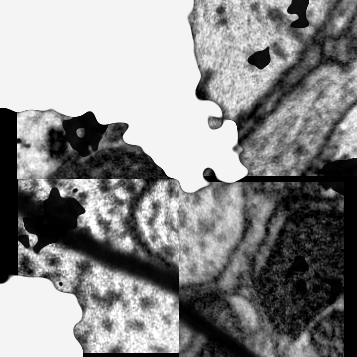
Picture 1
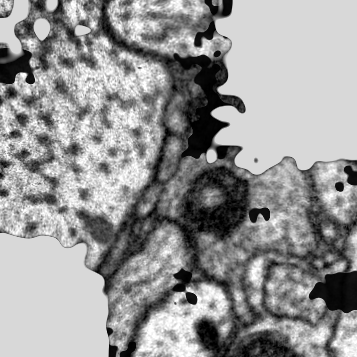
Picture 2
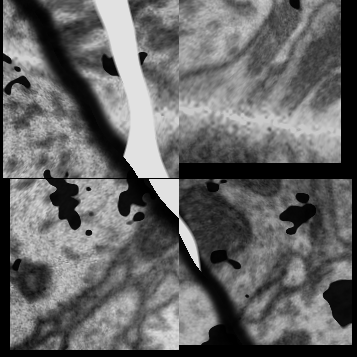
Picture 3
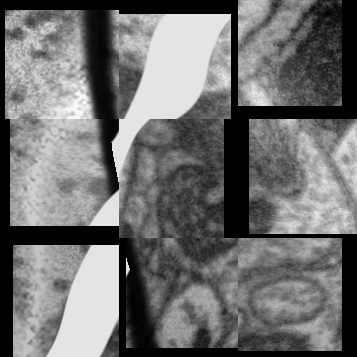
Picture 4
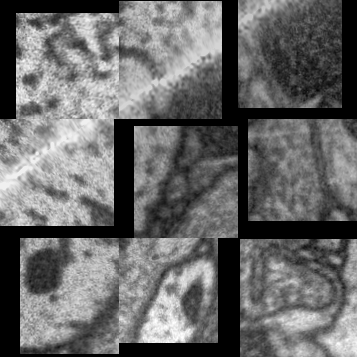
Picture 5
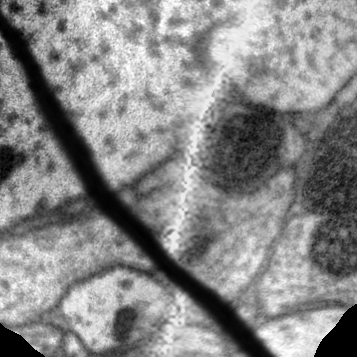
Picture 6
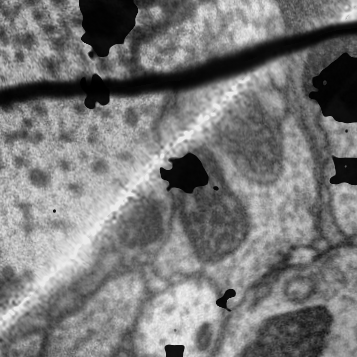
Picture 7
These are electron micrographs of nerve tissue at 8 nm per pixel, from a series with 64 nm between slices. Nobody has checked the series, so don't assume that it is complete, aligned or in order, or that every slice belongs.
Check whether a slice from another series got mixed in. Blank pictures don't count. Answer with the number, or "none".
none

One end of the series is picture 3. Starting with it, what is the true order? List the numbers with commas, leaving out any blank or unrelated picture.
3, 7, 4, 1, 2, 6, 5

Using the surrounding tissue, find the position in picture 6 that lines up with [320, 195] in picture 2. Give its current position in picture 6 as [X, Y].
[267, 280]

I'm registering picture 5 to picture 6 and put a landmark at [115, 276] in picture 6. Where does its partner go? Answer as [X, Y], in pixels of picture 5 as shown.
[164, 284]

